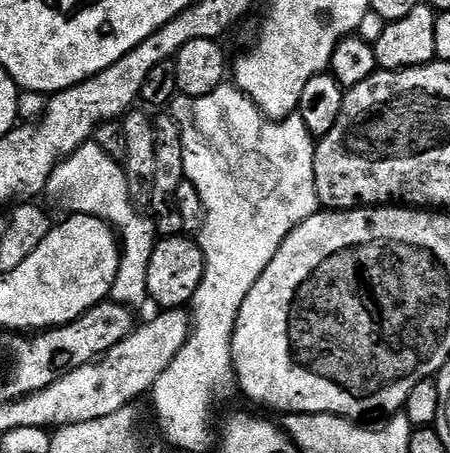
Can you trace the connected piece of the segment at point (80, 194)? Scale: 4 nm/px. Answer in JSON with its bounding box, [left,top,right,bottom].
[47,140,158,308]

